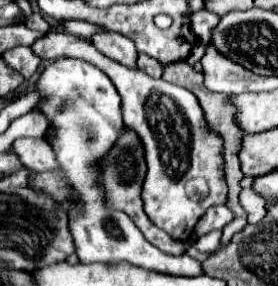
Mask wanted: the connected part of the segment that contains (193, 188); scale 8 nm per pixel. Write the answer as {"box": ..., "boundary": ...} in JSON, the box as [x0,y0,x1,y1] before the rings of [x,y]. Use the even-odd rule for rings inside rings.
{"box":[32,32,228,240],"boundary":[[[50,32],[38,38],[32,46],[32,52],[44,62],[56,58],[80,58],[98,66],[116,86],[122,98],[124,124],[132,126],[146,148],[148,174],[142,186],[144,212],[148,218],[168,232],[176,240],[188,240],[194,232],[200,216],[216,204],[228,200],[228,186],[224,178],[224,140],[220,134],[212,132],[210,124],[204,118],[204,112],[194,98],[194,94],[182,86],[170,84],[166,80],[148,78],[140,70],[118,64],[116,60],[104,56],[96,46],[86,40],[64,32]]]}

